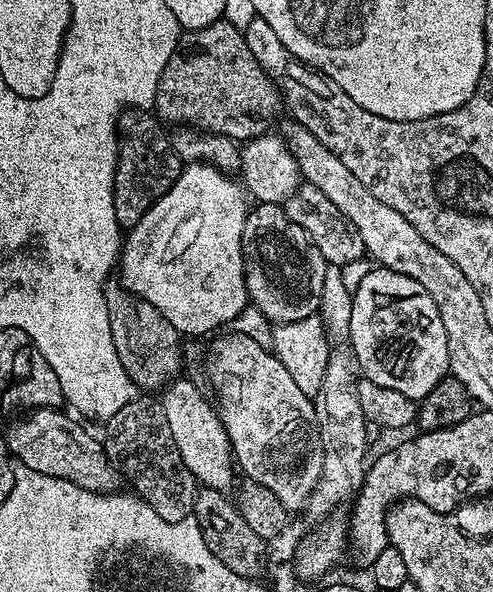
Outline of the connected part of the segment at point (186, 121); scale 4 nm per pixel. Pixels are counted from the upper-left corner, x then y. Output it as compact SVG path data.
M224 18L200 30L183 31L172 58L168 58L168 66L164 66L164 74L160 74L160 86L154 99L156 115L167 125L218 132L239 142L267 135L271 131L270 123L278 116L278 104L280 108L280 93L275 77L268 75L260 62L256 62L252 50L248 50L245 31L232 26Z

